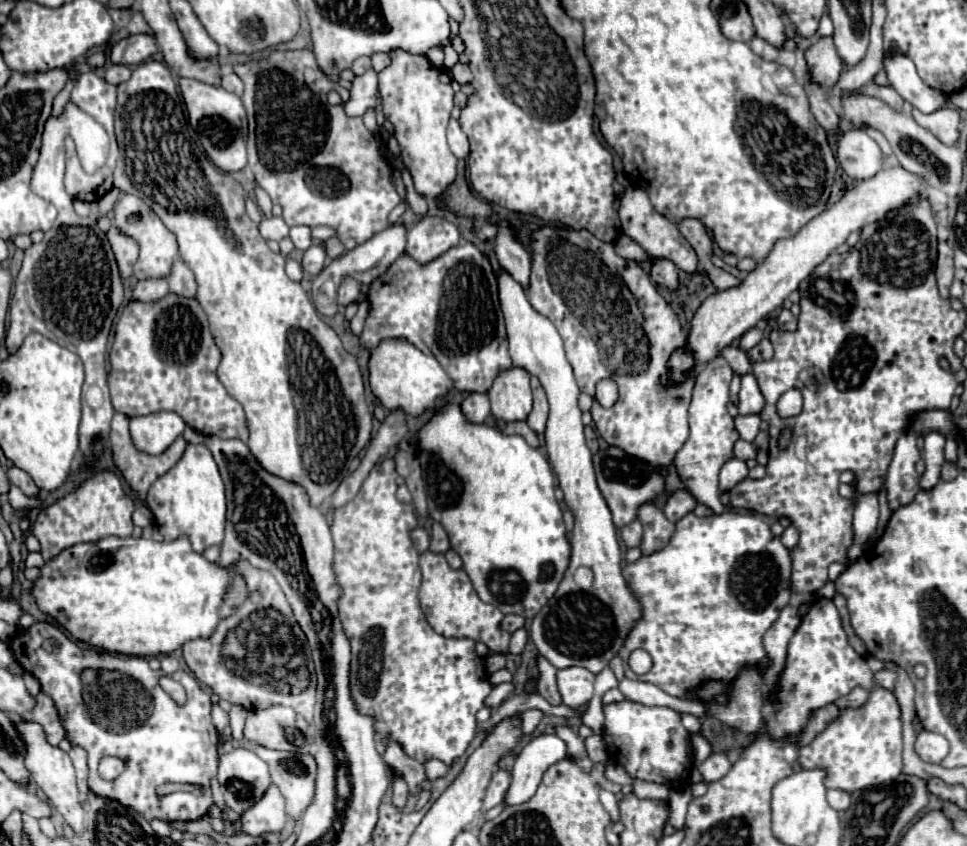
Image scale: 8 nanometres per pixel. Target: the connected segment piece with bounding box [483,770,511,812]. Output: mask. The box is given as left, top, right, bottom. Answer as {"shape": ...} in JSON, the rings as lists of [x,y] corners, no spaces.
{"shape":[[[497,770],[493,774],[491,784],[487,788],[487,794],[485,794],[485,800],[483,800],[483,812],[487,812],[489,808],[493,808],[493,806],[503,802],[509,784],[511,784],[511,774],[507,770]]]}

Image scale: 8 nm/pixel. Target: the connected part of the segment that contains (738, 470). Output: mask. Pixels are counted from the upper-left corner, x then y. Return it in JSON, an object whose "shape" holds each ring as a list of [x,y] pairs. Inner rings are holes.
{"shape":[[[733,458],[729,460],[723,468],[721,468],[721,476],[719,476],[719,490],[721,492],[729,492],[735,484],[739,484],[741,480],[747,478],[747,466],[743,460]]]}

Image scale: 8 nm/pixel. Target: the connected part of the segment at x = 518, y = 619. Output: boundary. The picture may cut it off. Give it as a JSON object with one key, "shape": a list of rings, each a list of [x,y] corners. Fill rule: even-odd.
{"shape":[[[507,614],[505,622],[501,622],[501,628],[507,632],[515,632],[517,628],[525,626],[525,618],[523,616],[515,616],[515,614]]]}

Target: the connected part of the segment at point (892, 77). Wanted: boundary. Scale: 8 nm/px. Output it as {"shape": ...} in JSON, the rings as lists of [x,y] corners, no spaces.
{"shape":[[[887,50],[883,54],[883,70],[889,78],[889,84],[899,92],[899,96],[911,102],[921,112],[929,114],[947,104],[945,94],[941,94],[939,90],[933,90],[919,78],[911,58],[905,58],[895,50]]]}

